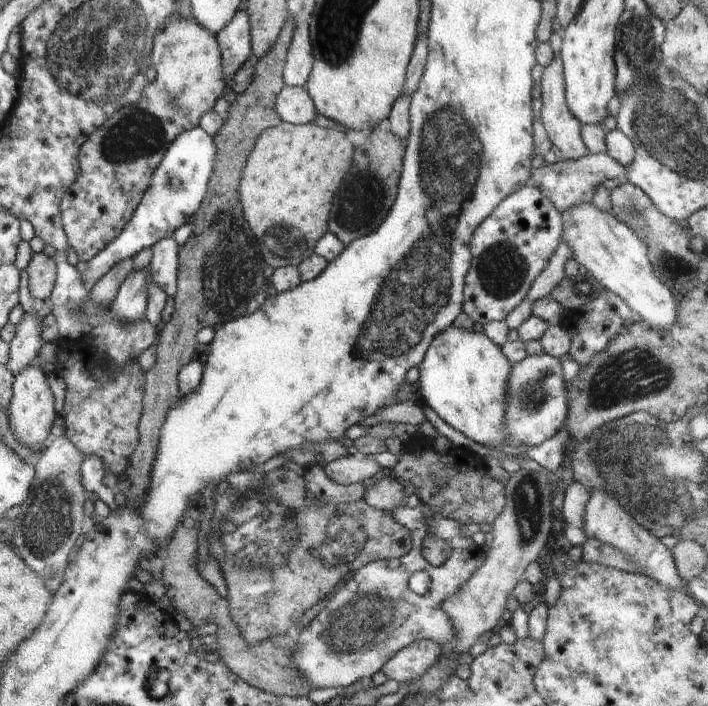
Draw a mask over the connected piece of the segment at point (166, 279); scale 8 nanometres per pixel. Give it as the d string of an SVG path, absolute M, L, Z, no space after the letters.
M173 237L163 238L152 245L152 260L148 268L154 284L158 284L167 296L176 294L179 247Z

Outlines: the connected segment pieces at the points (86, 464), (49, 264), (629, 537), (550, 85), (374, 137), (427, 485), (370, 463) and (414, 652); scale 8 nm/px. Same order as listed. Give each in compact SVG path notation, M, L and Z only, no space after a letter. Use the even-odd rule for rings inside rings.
M92 454L83 458L80 470L80 482L84 486L84 490L96 492L99 499L104 501L112 512L117 512L119 506L115 503L115 492L106 487L102 482L105 475L105 466L102 460Z
M43 251L33 253L26 270L32 296L38 300L49 301L57 275L55 260Z
M594 490L586 503L584 511L584 532L586 538L594 538L620 550L628 560L632 560L642 572L650 578L660 582L668 588L681 588L685 590L686 583L678 576L678 569L674 562L672 551L664 545L660 538L650 534L647 528L640 526L620 504L614 496L603 490Z
M559 53L554 54L550 64L543 68L541 86L543 107L540 118L548 134L548 140L552 142L553 148L557 151L559 160L578 160L578 158L590 154L591 152L586 148L581 136L581 124L570 114L566 104L563 64Z
M373 129L364 144L354 146L352 166L344 174L338 190L332 198L332 214L328 221L328 231L338 236L338 240L348 246L353 240L372 234L384 222L388 216L396 194L398 194L398 183L403 168L403 156L405 153L406 142L396 138L389 129Z
M418 433L403 442L403 453L397 456L397 463L388 472L405 485L413 484L414 494L422 504L440 512L442 518L461 522L465 527L472 522L476 524L491 524L506 506L504 488L507 484L492 478L488 472L486 461L475 452L470 452L466 446L452 446L444 453L438 453L433 446L433 440Z
M348 455L330 461L323 469L332 482L342 486L367 484L385 472L374 458L365 458L361 455Z
M416 640L388 660L382 671L388 679L396 682L414 682L441 659L441 654L442 647L433 640Z

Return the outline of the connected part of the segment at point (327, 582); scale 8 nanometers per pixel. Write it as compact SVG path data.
M283 467L267 474L265 480L272 490L266 489L271 493L266 508L276 508L276 499L280 500L282 506L294 514L292 526L286 524L284 518L276 512L272 516L262 516L262 512L258 510L250 520L246 520L250 508L244 506L250 506L250 494L254 492L244 492L244 496L237 495L232 487L224 485L224 490L219 488L213 496L215 514L212 519L212 532L208 532L208 556L212 556L212 560L216 560L216 566L224 572L230 617L250 646L256 646L278 634L295 633L295 626L306 611L330 596L359 568L375 560L400 558L412 548L409 530L392 518L391 511L372 508L364 498L360 498L358 502L339 504L314 502L312 498L308 498L305 480L301 476Z

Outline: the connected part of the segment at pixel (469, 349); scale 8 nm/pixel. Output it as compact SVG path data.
M454 324L436 334L430 342L424 360L418 366L420 398L438 414L454 430L462 432L482 444L482 446L502 446L508 438L508 430L504 424L504 414L507 406L507 382L512 365L504 356L503 349L494 344L484 333L456 327Z

